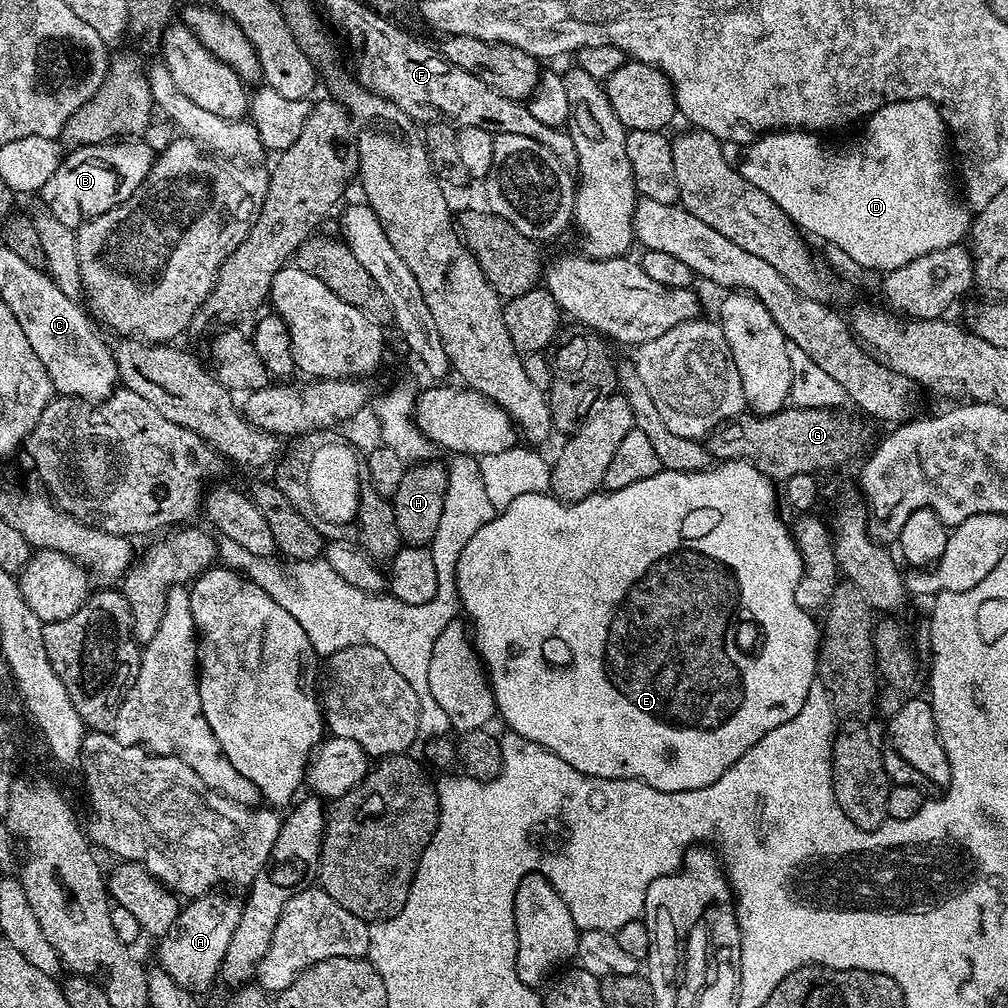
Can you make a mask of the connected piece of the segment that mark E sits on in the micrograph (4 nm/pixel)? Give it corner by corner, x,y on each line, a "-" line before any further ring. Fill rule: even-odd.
725,460
715,466
709,466
703,472
669,472
661,470
654,474
654,478
642,478
642,482
634,482
634,486
626,486
622,490
598,491
592,496
582,498
573,504
564,504
561,500
548,492
538,494
522,494
510,502
510,506
499,509
492,520
481,526
461,554
460,565
457,568
457,586
460,591
460,607
463,615
470,621
471,631
474,633
476,651
480,653
481,660
486,665
486,671
490,677
492,693
496,699
496,711
499,719
508,723
507,727
517,732
523,740
529,740
535,744
541,744
546,750
558,754
562,762
570,762
574,770
578,770
584,776
597,776
598,778
610,778
611,780
641,780
646,786
654,786
654,790
666,790
667,792
681,792
682,790
698,790
702,786
710,786
754,746
774,726
782,726
782,722
790,722
798,710
802,710
802,702
806,702
806,694
810,694
810,686
818,679
818,657
820,655
821,625
813,613
802,610
796,601
796,587
804,573
802,558
798,554
796,540
790,534
789,525
784,524
780,512
776,509
776,496
778,500
778,488
768,476
759,471
748,460
-
496,600
500,600
500,608
540,608
540,612
472,612
472,608
480,608
480,604
488,604
488,608
496,608

